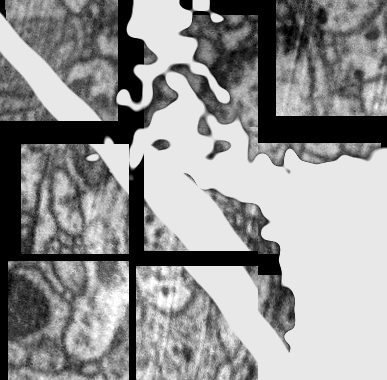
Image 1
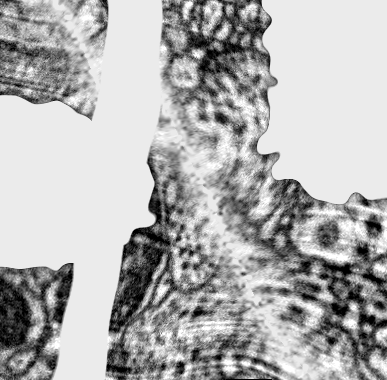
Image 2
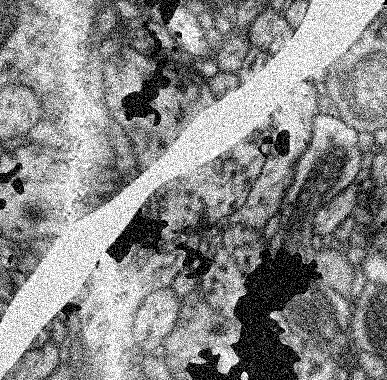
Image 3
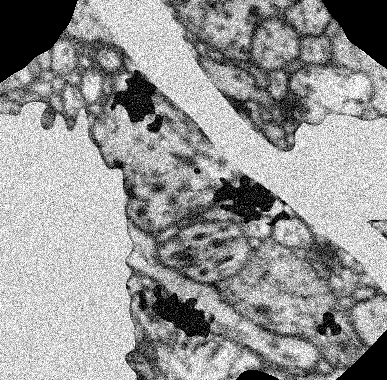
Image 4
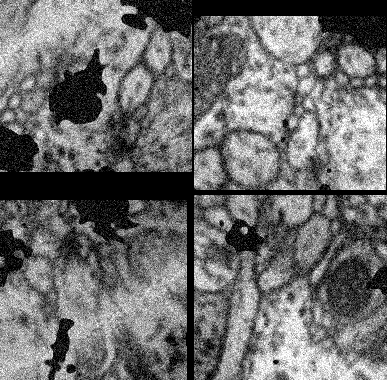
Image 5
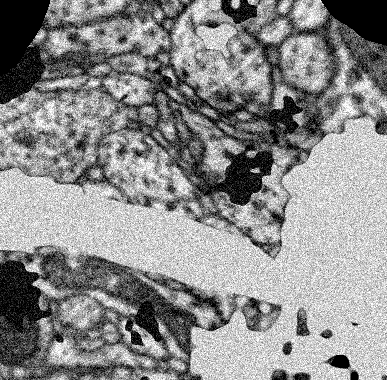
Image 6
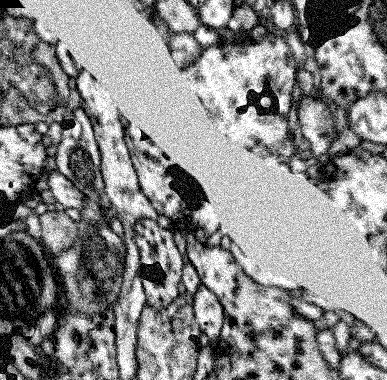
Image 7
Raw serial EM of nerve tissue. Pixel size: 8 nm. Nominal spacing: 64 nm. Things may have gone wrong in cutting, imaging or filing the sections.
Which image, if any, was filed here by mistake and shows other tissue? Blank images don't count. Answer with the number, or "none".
none

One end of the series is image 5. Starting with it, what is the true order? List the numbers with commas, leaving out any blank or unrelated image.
5, 4, 7, 3, 2, 6, 1

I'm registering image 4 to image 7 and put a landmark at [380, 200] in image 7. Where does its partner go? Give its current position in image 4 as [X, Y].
[339, 97]

